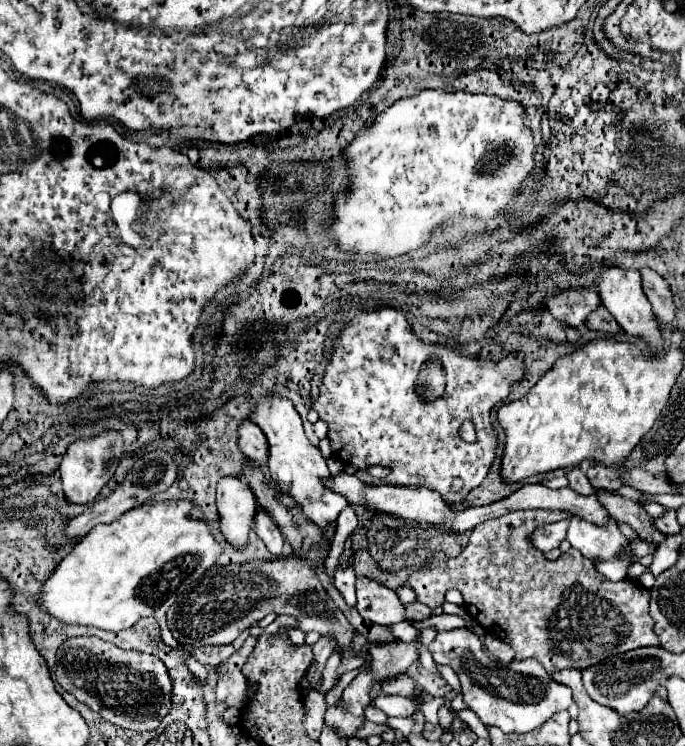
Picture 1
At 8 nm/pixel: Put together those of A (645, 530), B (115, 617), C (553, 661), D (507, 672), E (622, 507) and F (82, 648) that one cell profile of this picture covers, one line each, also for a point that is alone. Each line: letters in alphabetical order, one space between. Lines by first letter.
A E
B
C
D
F

